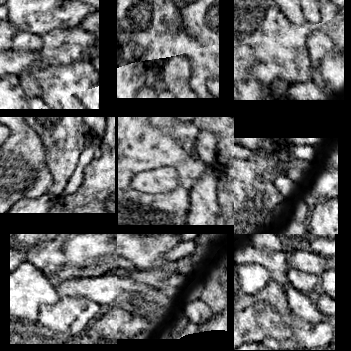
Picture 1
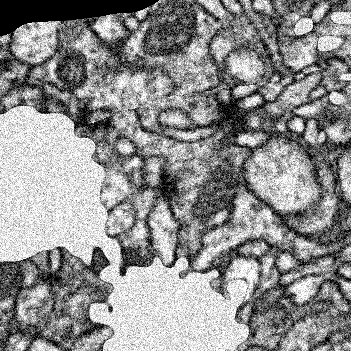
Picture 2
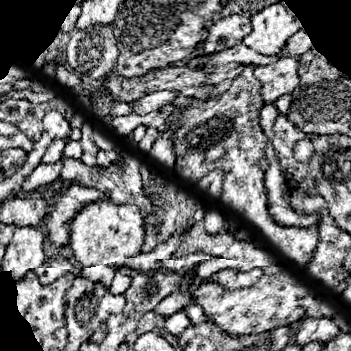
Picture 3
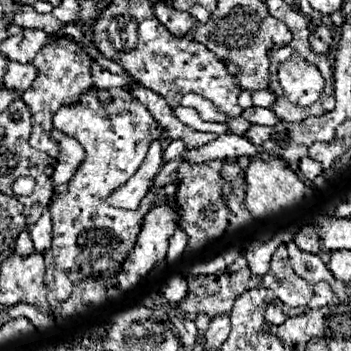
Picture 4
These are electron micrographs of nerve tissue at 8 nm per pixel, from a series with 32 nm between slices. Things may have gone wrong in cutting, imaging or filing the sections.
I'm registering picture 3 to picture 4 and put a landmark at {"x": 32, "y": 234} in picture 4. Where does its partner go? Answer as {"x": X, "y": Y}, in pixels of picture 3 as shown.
{"x": 276, "y": 111}

